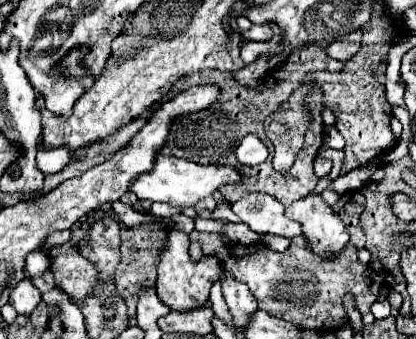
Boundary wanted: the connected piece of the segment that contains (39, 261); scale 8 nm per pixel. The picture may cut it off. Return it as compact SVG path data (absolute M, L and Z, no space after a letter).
M32 251L26 256L25 270L31 279L41 276L50 267L50 259L43 252Z

